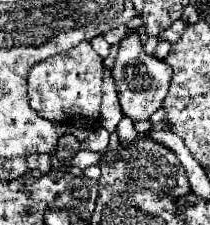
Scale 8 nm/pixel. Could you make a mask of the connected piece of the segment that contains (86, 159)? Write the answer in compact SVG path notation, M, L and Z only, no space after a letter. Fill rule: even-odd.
M79 150L71 160L69 160L69 164L71 166L77 166L77 168L89 168L89 166L93 166L93 164L97 164L99 166L99 162L103 162L103 156L101 154L95 154L95 152L89 152L89 150Z

